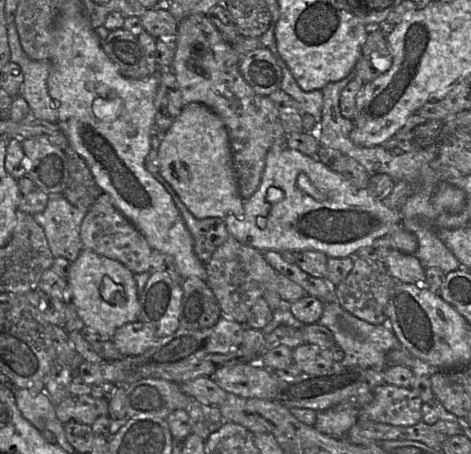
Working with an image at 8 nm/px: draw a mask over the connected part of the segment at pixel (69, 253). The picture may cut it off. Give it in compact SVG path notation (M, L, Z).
M62 194L48 195L50 198L45 210L36 213L33 218L43 228L53 256L64 257L73 262L84 248L80 231L82 221L89 209L72 205Z

